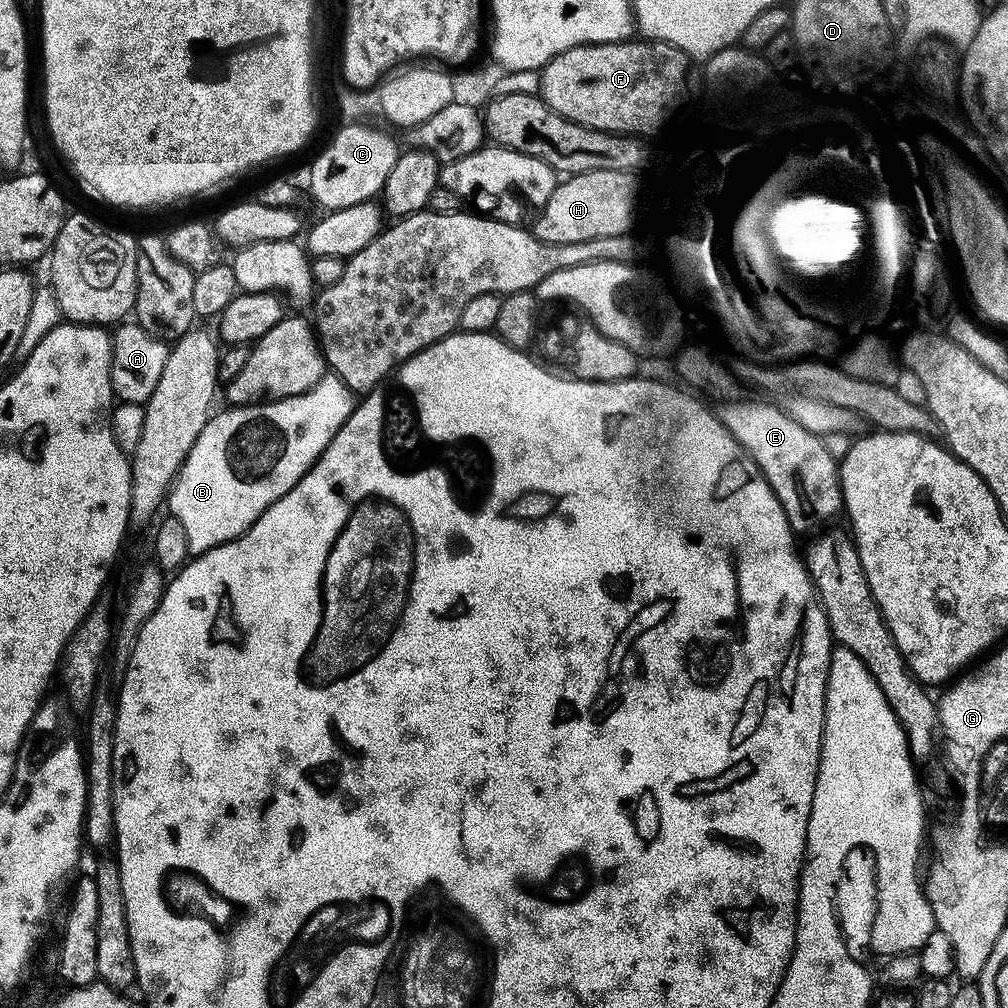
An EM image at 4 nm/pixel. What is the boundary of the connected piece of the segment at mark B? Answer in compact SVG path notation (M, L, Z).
M325 374L308 392L297 396L244 407L228 406L225 412L217 411L202 434L198 434L198 442L194 442L190 454L184 459L166 501L171 515L176 516L178 522L182 522L182 530L186 530L189 553L209 552L243 534L314 467L326 446L330 446L334 434L338 434L340 427L350 418L353 407L353 392L340 381L339 376Z

